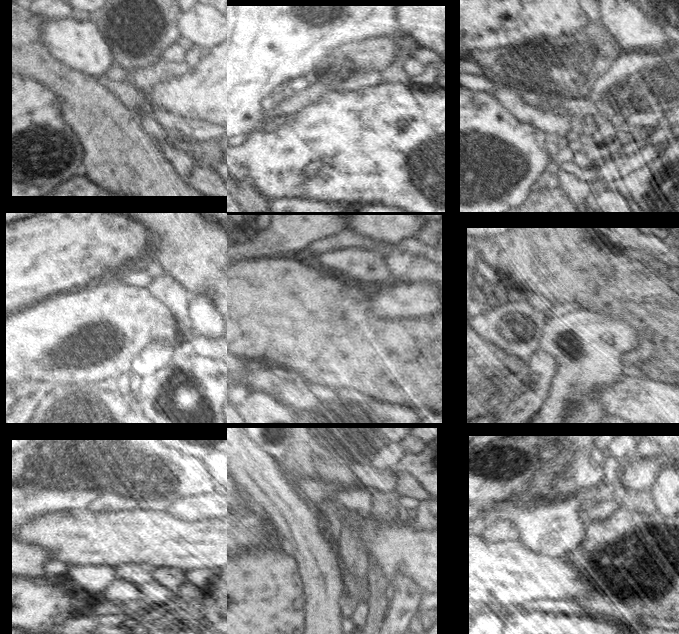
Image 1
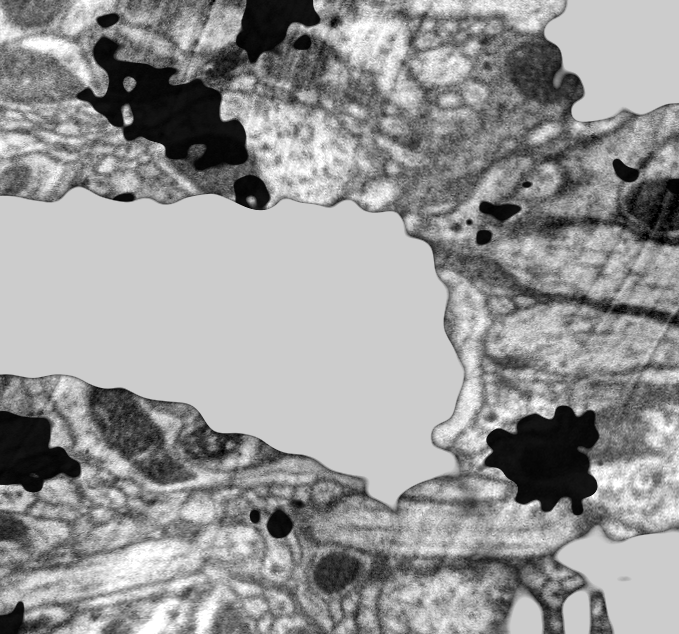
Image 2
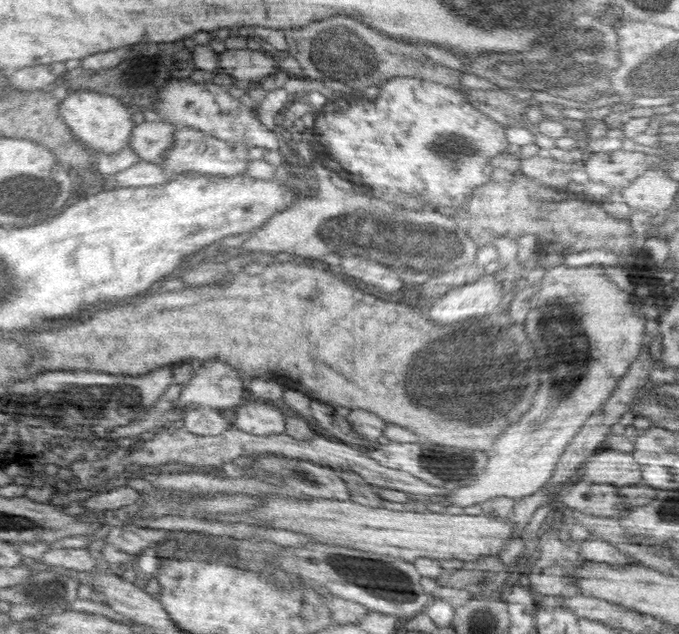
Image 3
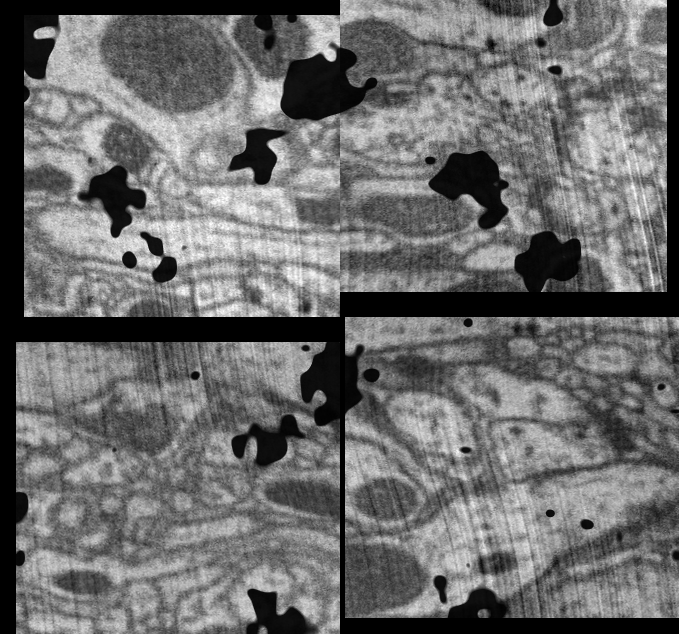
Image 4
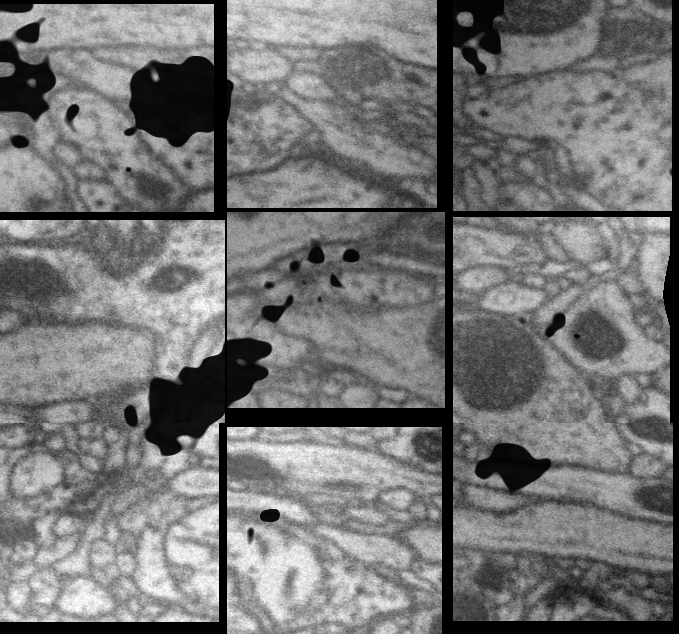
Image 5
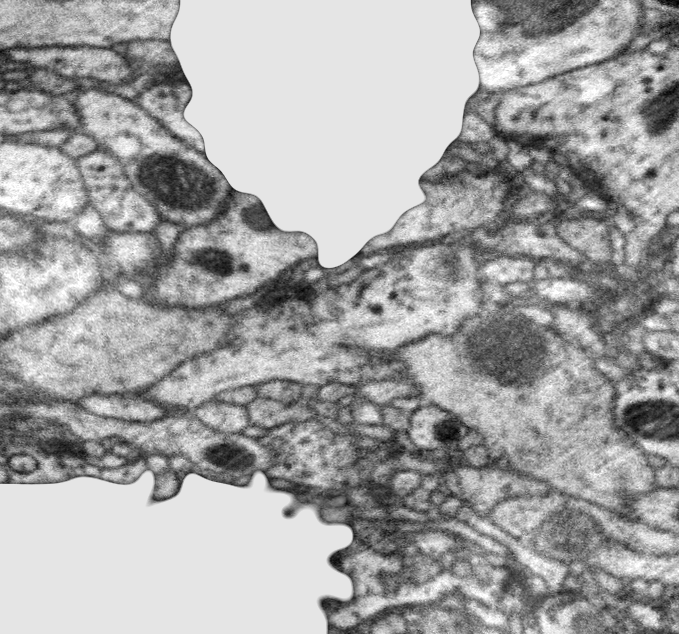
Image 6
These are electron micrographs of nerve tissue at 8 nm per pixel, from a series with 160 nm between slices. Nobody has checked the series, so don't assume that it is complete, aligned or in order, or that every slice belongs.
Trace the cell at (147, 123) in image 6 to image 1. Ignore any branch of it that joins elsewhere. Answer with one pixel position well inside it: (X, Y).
(80, 45)

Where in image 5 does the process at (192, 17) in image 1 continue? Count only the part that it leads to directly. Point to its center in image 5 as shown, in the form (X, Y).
(259, 64)

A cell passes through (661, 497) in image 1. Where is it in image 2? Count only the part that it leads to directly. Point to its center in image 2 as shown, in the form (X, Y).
(3, 494)

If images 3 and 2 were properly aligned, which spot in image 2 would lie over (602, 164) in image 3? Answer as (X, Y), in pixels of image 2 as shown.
(76, 172)

